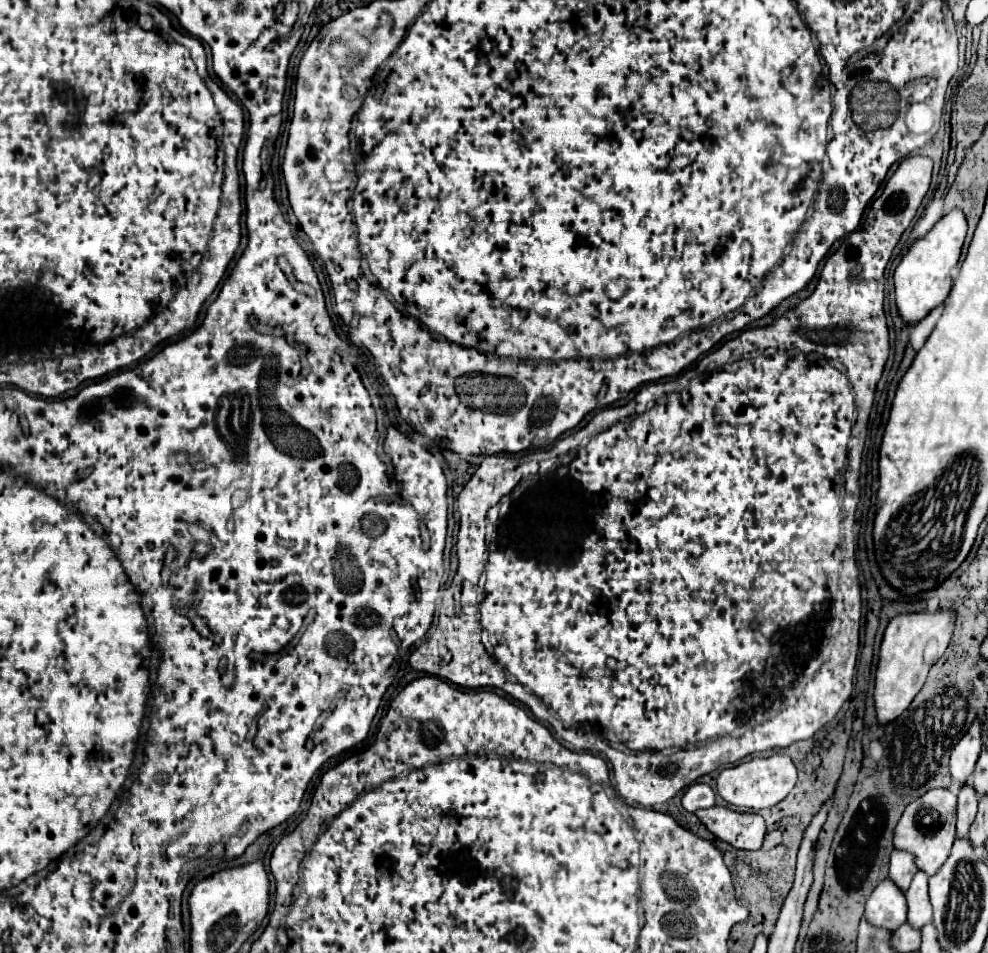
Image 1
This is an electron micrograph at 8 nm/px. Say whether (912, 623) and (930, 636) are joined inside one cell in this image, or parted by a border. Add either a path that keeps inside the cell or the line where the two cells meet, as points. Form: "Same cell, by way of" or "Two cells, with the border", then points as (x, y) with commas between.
Same cell, by way of (921, 630)

